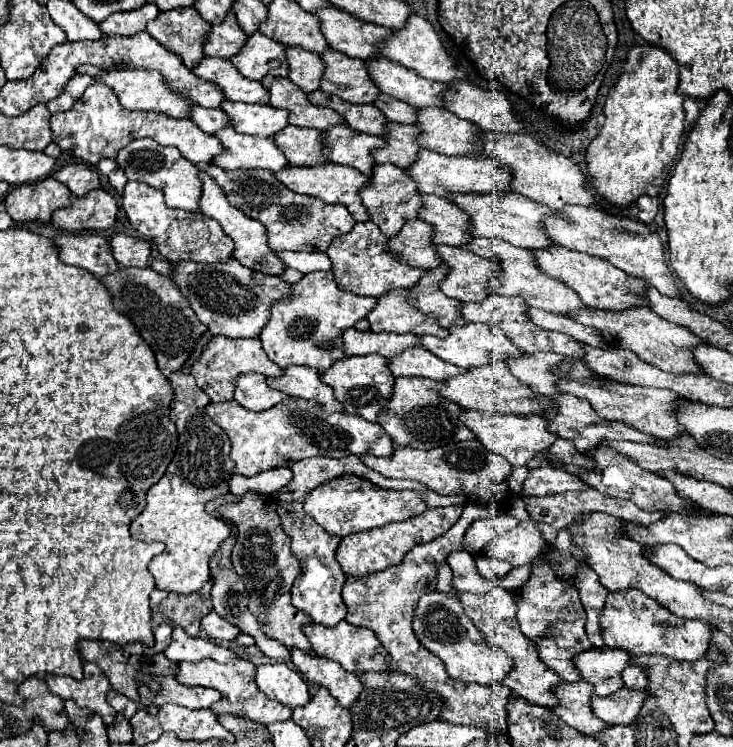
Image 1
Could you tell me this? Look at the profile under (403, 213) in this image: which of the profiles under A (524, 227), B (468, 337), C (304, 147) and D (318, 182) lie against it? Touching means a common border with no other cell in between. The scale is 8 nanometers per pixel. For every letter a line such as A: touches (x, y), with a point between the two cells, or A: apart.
A: apart
B: apart
C: apart
D: touches (361, 200)

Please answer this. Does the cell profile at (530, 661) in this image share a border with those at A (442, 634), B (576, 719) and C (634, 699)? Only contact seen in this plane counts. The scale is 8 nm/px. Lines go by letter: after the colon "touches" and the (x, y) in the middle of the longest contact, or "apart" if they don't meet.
A: touches (484, 638)
B: touches (554, 694)
C: apart

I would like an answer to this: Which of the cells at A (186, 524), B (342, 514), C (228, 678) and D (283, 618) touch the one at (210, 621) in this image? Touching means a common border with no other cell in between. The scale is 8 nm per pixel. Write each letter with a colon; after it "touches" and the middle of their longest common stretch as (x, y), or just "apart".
A: apart
B: apart
C: apart
D: apart

